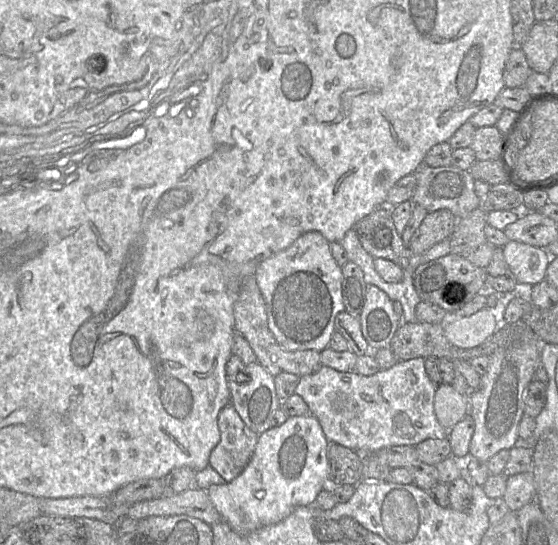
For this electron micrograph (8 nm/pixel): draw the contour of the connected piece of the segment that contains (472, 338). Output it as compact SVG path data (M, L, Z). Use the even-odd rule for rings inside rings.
M487 307L456 321L441 324L447 340L459 348L473 348L488 340L498 328L493 312Z

